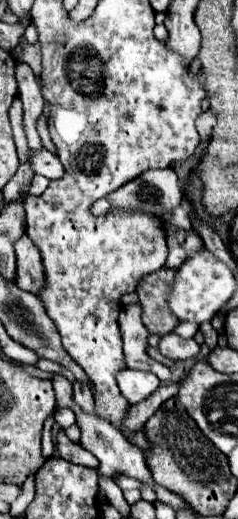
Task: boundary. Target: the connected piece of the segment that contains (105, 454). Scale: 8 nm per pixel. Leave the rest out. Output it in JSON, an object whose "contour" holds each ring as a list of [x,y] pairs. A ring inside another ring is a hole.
{"contour":[[[74,406],[72,410],[76,412],[76,424],[78,424],[80,434],[82,434],[82,436],[80,436],[80,444],[100,460],[98,474],[104,476],[104,478],[112,478],[114,472],[122,472],[122,474],[126,474],[126,476],[132,476],[132,478],[136,478],[136,480],[142,480],[142,482],[146,484],[146,486],[142,488],[142,500],[154,502],[154,500],[156,500],[156,494],[154,494],[154,490],[152,490],[152,484],[154,484],[154,482],[152,482],[152,474],[150,474],[150,470],[148,470],[148,466],[146,466],[146,460],[144,460],[142,450],[140,450],[136,444],[128,442],[128,440],[124,438],[124,434],[122,434],[116,426],[112,426],[110,422],[104,422],[100,416],[96,416],[96,414],[86,414],[80,406]]]}

